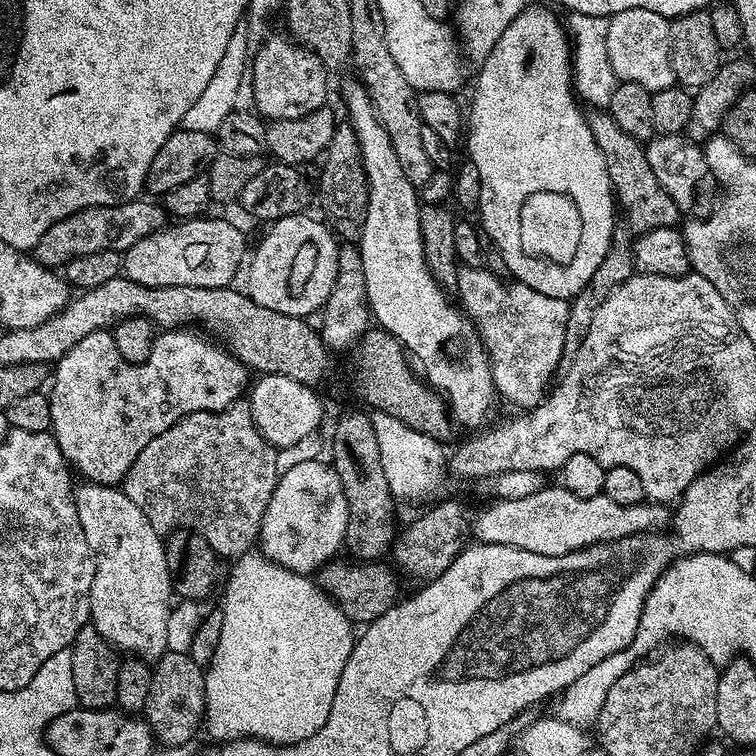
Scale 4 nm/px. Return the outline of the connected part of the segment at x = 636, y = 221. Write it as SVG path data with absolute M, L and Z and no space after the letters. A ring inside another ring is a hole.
M606 110L589 111L586 119L590 126L590 134L594 134L594 142L598 142L598 150L602 150L604 155L606 174L610 174L612 194L619 211L622 213L623 223L624 220L628 223L628 228L632 234L673 227L677 223L676 219L681 219L680 207L674 202L674 198L670 198L670 194L666 194L666 190L662 190L658 178L654 178L654 170L650 170L650 164L644 153L645 145L630 134L626 134L626 130L622 130L618 126L618 122L614 122L614 118Z

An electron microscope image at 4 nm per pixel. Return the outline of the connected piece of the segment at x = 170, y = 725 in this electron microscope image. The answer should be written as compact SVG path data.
M169 650L155 661L151 669L149 696L142 711L143 719L157 741L164 744L184 744L196 731L206 716L204 702L205 669L187 651Z

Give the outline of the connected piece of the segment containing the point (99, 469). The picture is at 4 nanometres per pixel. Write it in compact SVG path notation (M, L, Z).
M188 326L161 331L150 350L150 358L141 364L131 364L122 358L122 354L118 354L111 331L101 330L86 334L82 342L55 361L54 375L50 380L52 392L48 396L52 419L50 431L64 459L77 473L80 471L84 475L85 481L119 485L130 466L134 466L134 458L138 458L138 454L142 454L142 450L146 450L158 434L170 430L170 426L177 424L186 414L220 412L237 403L243 392L245 395L250 384L250 369L227 347L221 346L215 339L207 340L203 334L203 331Z

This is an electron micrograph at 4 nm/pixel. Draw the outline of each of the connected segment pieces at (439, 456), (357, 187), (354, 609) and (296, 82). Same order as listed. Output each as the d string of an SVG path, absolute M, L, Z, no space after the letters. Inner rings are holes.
M385 412L375 413L374 425L383 473L386 474L389 488L397 501L416 500L419 496L426 495L446 476L445 445L441 441L406 426L401 420Z
M337 123L334 138L330 138L330 146L322 157L322 163L320 204L324 207L323 219L341 241L359 241L368 213L368 179L362 160L362 146L358 144L358 134L354 134L351 124Z
M333 558L321 566L314 579L323 592L346 614L353 625L367 626L398 602L400 584L396 581L397 569L391 563L357 562L355 559Z
M269 35L264 43L255 49L250 60L250 71L253 76L253 92L255 111L265 121L285 120L286 118L302 118L314 110L325 107L328 101L328 77L330 71L311 49L297 42L291 35Z

